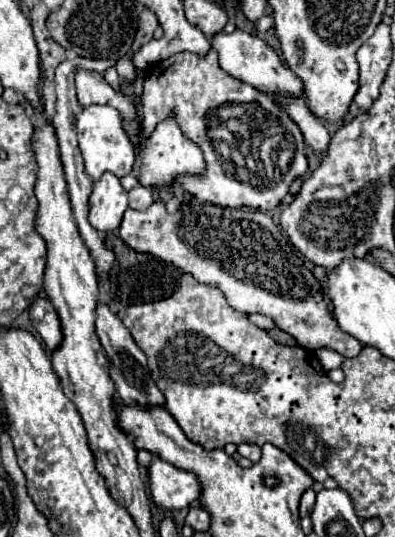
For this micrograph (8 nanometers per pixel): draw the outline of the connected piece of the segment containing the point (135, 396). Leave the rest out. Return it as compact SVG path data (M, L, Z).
M99 303L97 305L97 323L95 323L95 331L97 337L107 353L109 359L109 377L113 379L115 387L117 387L117 395L125 401L125 403L141 403L141 405L165 405L163 393L159 391L159 387L151 381L149 377L149 369L147 369L147 359L145 353L137 347L137 343L133 341L129 329L121 323L121 319L111 313L109 305Z

